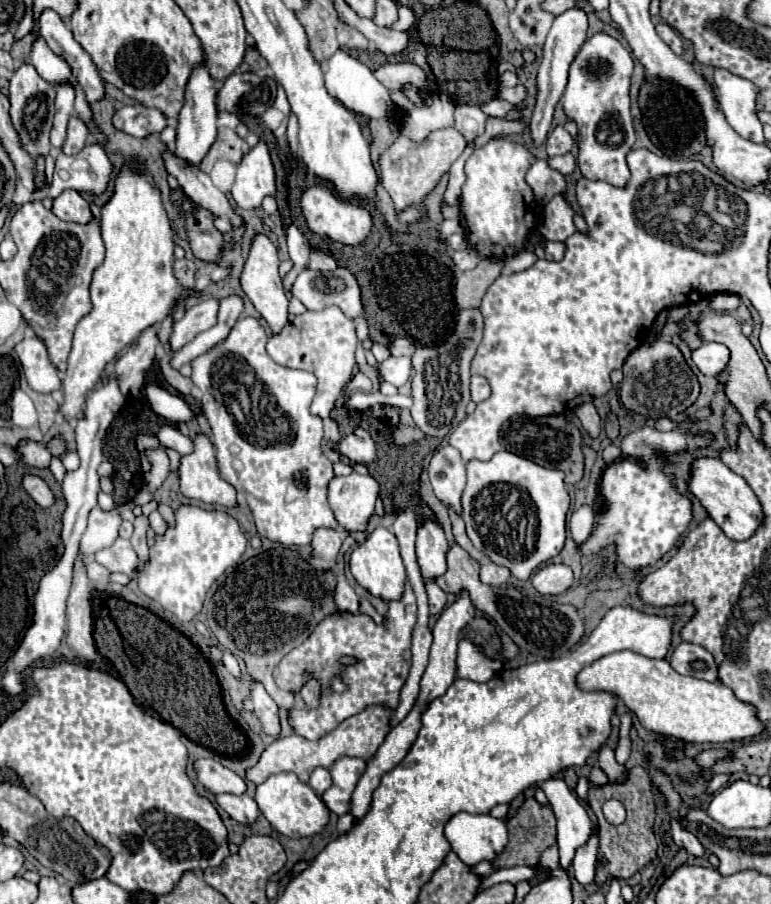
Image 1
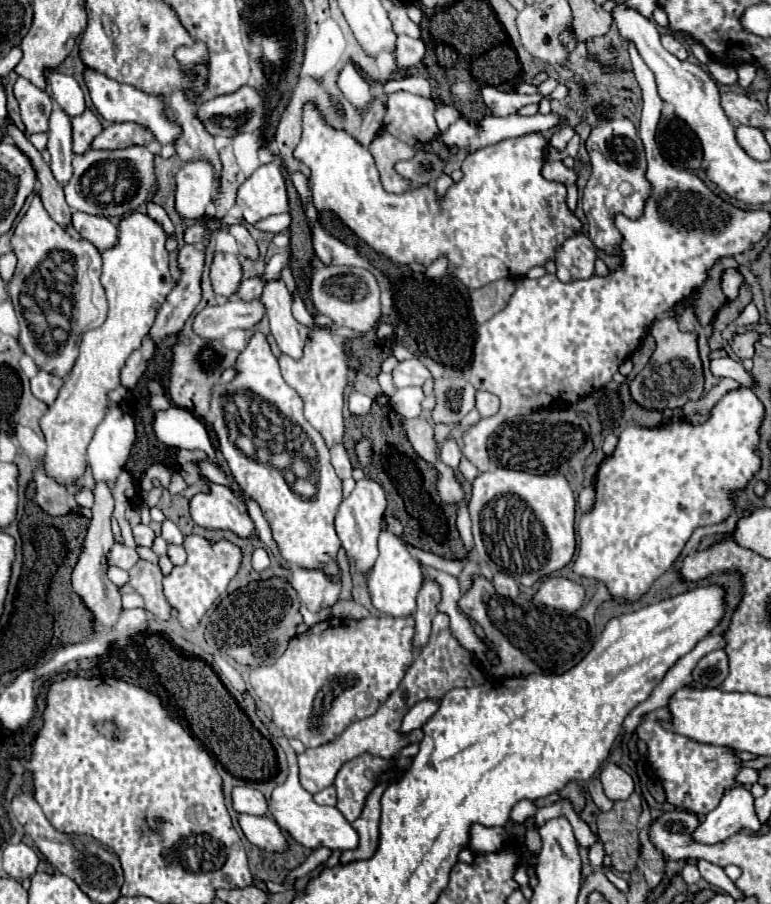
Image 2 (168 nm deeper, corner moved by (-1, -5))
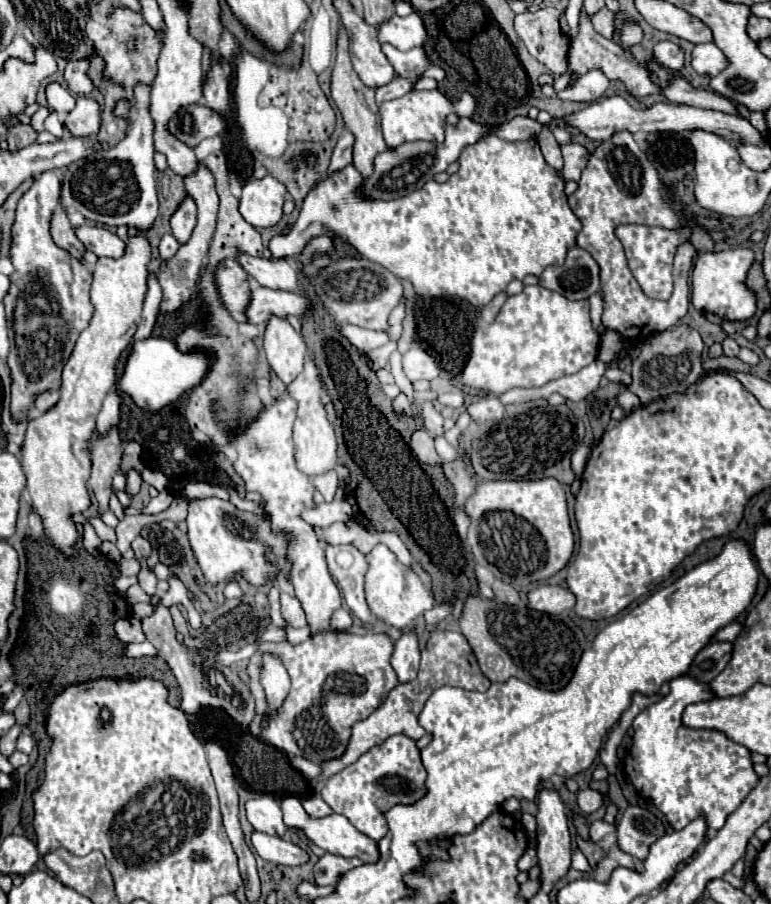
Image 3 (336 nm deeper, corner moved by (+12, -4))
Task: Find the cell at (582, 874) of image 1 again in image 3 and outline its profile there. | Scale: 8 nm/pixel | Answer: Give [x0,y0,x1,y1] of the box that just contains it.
[589,820,615,842]

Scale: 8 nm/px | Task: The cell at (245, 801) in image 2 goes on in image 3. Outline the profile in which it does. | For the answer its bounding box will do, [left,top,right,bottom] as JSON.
[245,794,289,838]

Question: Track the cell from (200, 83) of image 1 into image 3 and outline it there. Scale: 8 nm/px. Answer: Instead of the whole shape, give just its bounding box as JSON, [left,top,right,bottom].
[171,196,197,244]

